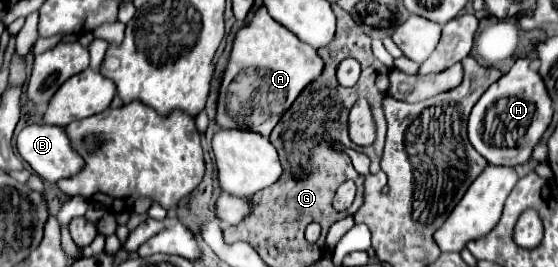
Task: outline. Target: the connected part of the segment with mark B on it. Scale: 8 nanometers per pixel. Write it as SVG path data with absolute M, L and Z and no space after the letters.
M34 123L24 127L16 139L16 149L22 159L32 167L32 171L50 183L56 183L60 177L70 177L82 169L82 157L74 153L64 129L56 125Z

